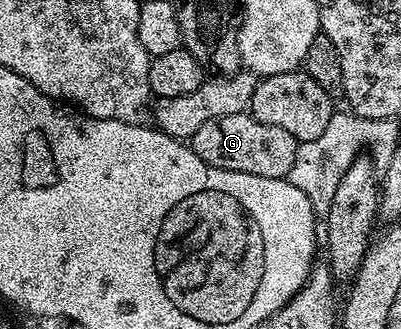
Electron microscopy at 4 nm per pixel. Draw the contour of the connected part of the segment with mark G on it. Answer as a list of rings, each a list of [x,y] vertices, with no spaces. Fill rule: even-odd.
[[[248,111],[203,123],[203,127],[199,127],[199,131],[195,131],[191,139],[193,153],[199,155],[203,163],[220,169],[243,171],[247,175],[263,175],[267,179],[288,178],[295,163],[298,144],[295,135],[283,131],[283,127],[259,123],[259,119],[255,119]]]

